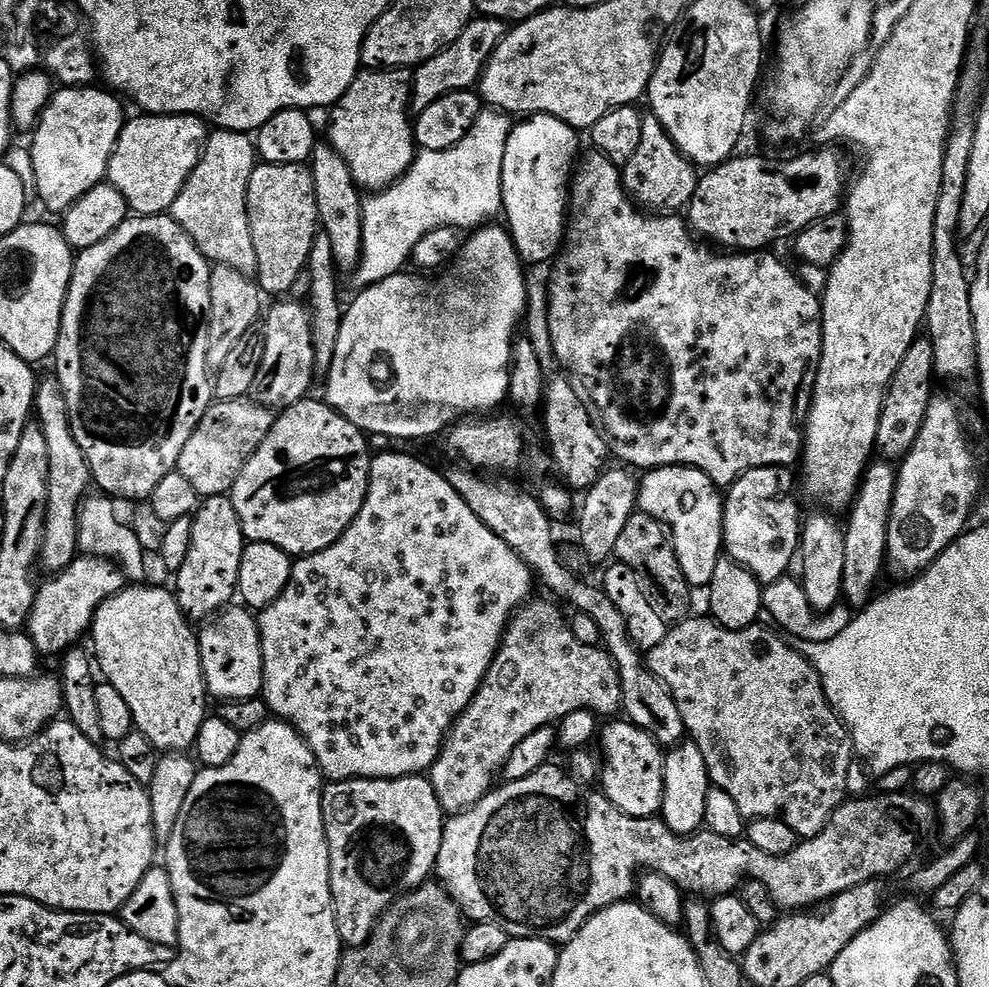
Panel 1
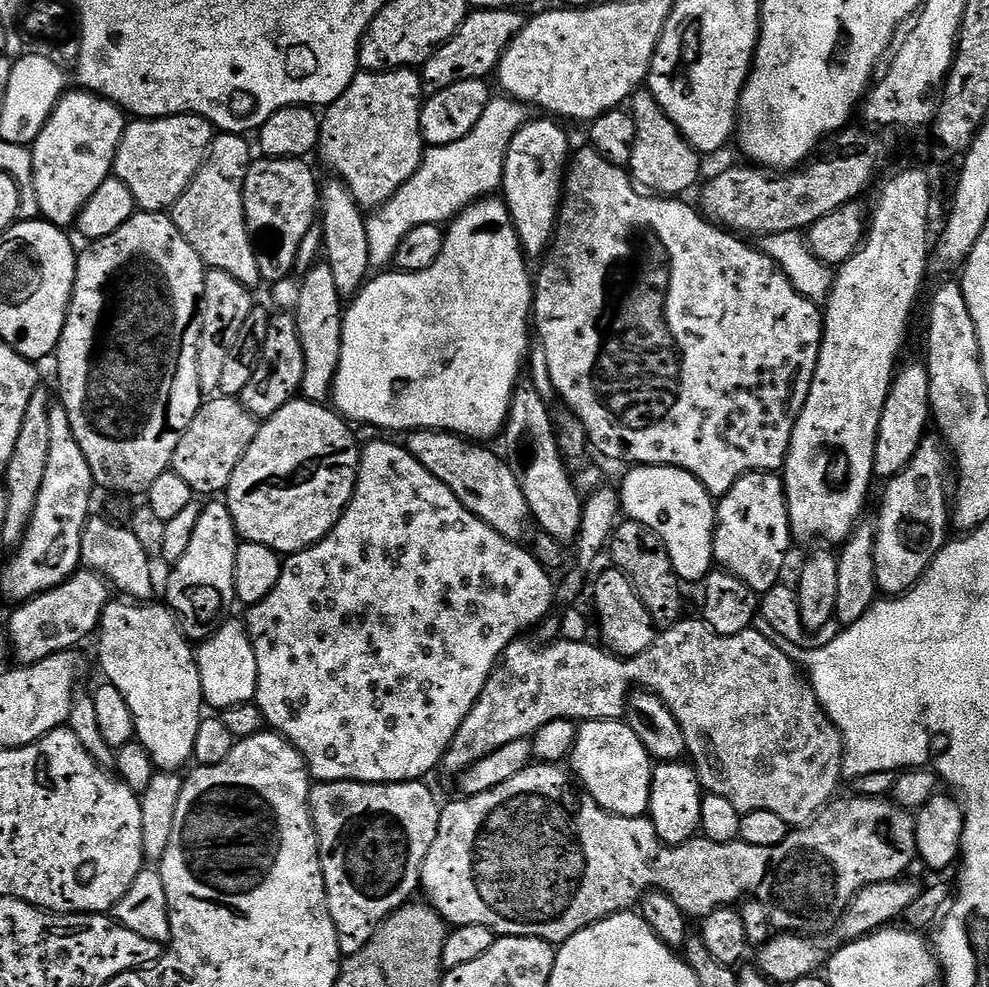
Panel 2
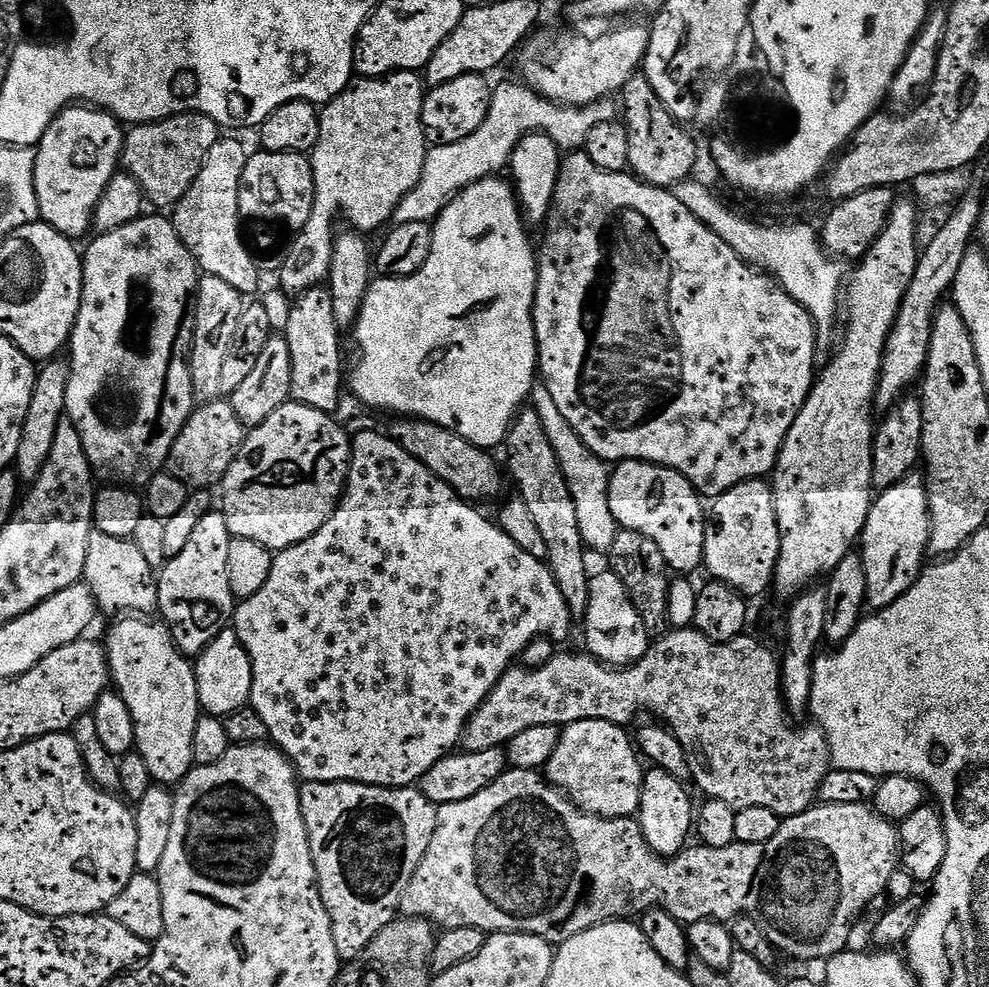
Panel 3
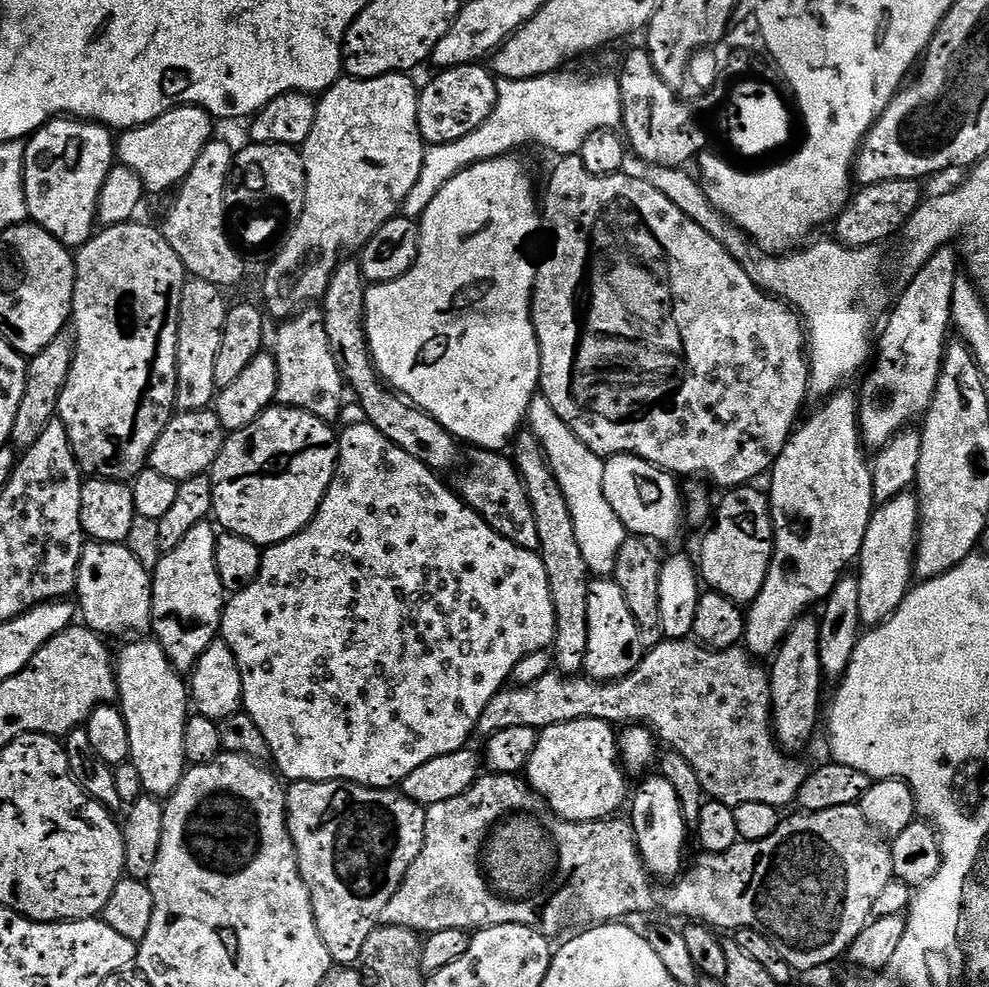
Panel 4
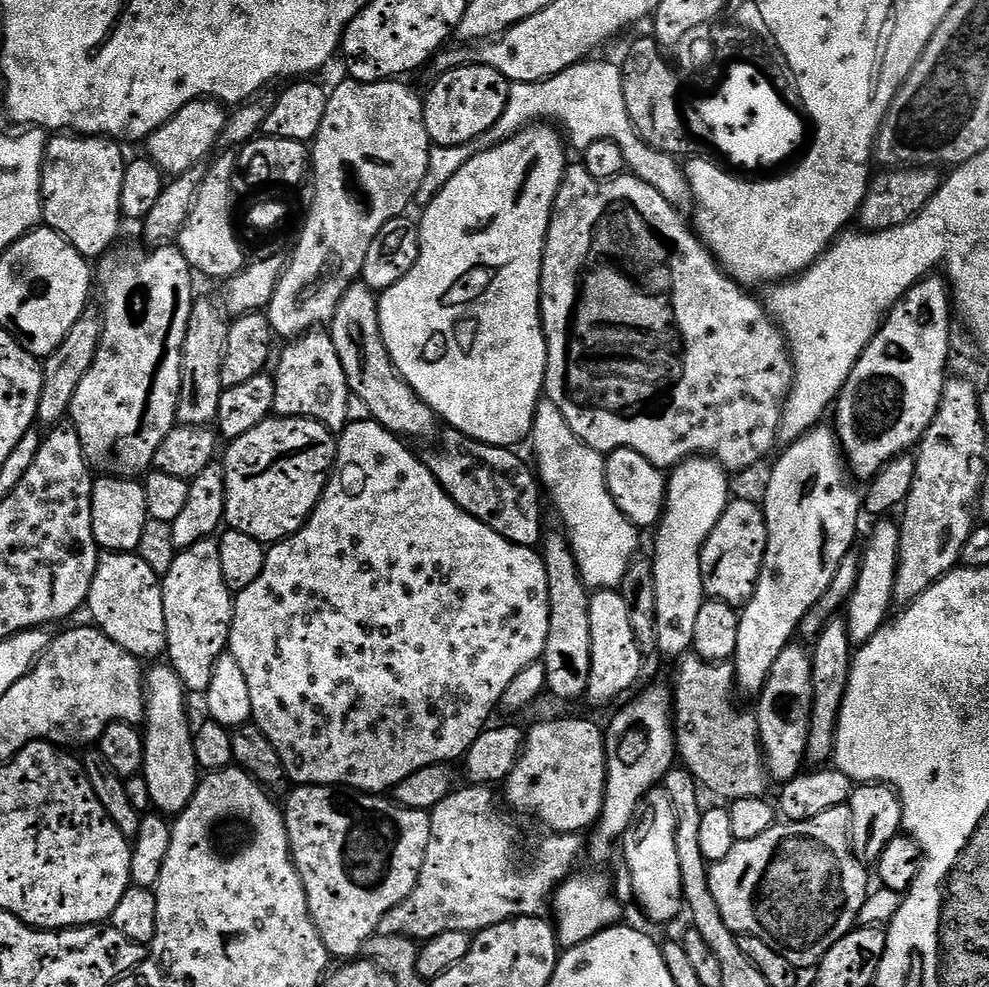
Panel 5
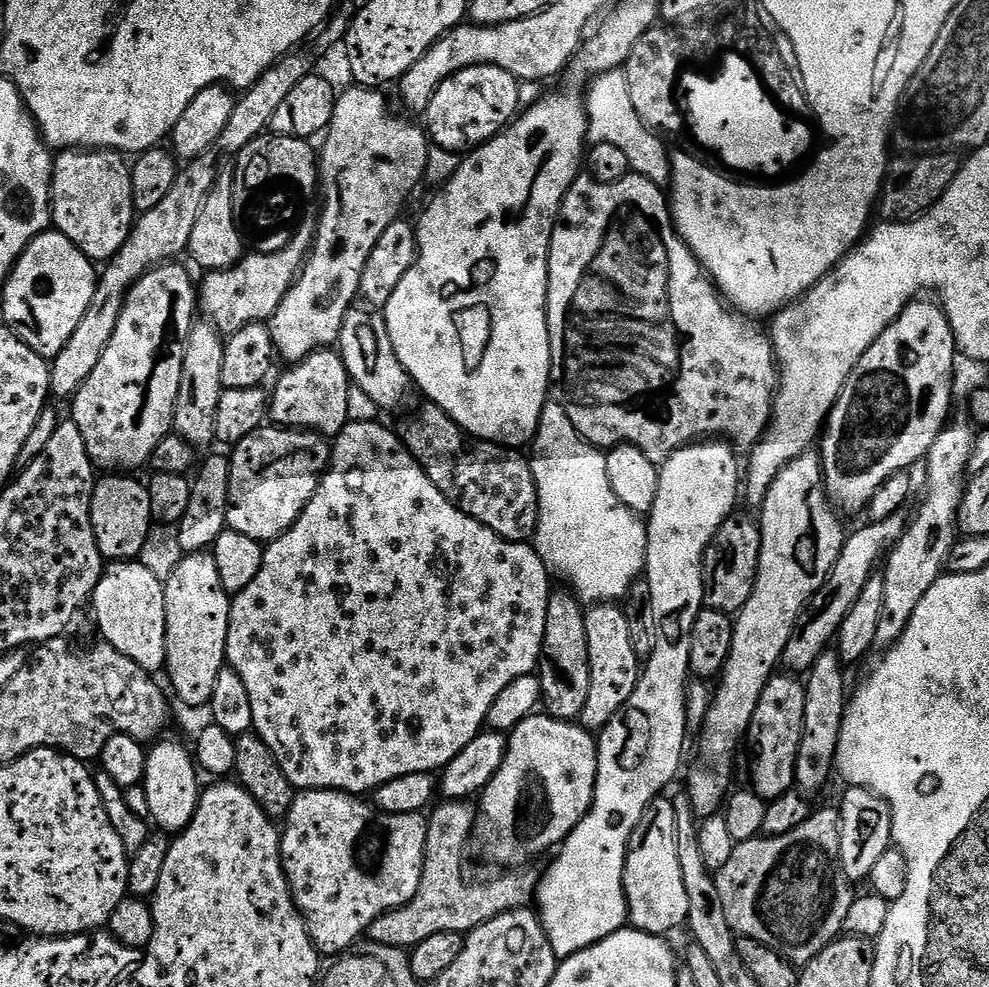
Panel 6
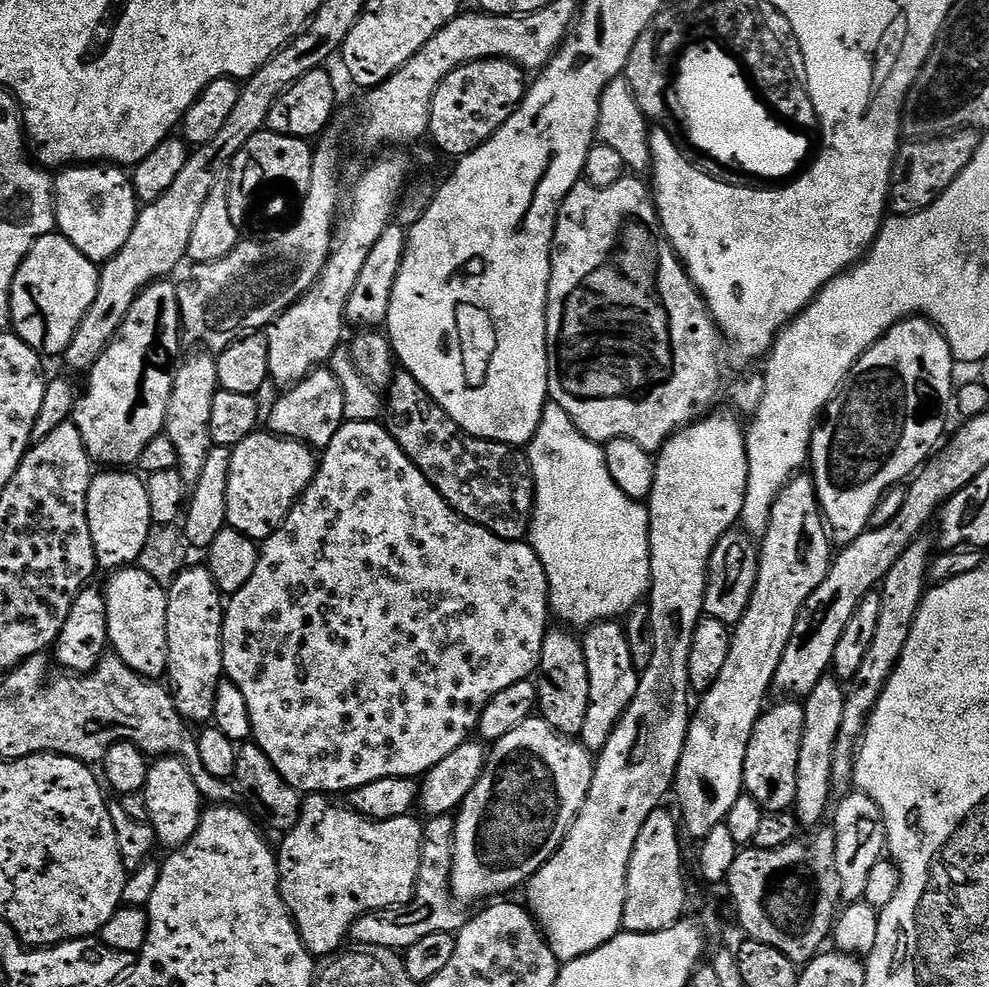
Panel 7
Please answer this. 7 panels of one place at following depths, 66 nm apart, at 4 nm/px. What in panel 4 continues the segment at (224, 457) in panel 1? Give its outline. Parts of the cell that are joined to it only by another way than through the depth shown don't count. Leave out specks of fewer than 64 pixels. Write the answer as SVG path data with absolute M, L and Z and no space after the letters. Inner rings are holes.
M181 411L173 415L171 423L152 451L151 471L162 474L162 478L175 480L181 486L190 480L199 480L208 474L204 472L211 473L217 467L220 455L224 452L225 441L226 431L215 411Z

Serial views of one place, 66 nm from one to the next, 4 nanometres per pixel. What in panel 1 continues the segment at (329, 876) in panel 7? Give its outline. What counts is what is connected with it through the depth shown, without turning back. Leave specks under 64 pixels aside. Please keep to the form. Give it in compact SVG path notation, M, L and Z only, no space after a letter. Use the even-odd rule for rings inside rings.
M427 775L403 776L393 780L361 780L353 778L351 780L337 780L329 783L322 793L322 814L324 815L324 833L328 839L328 849L330 850L330 886L332 887L332 905L336 911L336 921L338 922L338 934L341 945L348 948L357 948L365 944L372 936L376 924L381 916L391 908L392 903L399 900L406 892L413 892L433 875L438 850L442 846L442 834L446 823L446 813L444 807L438 802L434 794L434 786Z

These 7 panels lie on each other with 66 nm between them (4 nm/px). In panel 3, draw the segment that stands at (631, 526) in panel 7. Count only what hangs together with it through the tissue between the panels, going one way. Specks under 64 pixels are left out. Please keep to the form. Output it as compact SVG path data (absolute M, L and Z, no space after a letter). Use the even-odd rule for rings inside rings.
M543 382L532 385L530 407L537 412L546 437L549 438L550 444L557 454L562 474L569 484L570 494L573 495L575 509L578 512L578 526L585 545L589 549L597 548L600 554L607 553L618 531L616 519L614 514L610 514L608 505L609 465L605 461L599 460L588 449L586 442L582 442L582 438L578 438L578 434L574 434L574 426L570 426L570 422L566 422L566 418L562 418L558 405L554 402L554 397L550 395L550 390L546 390Z

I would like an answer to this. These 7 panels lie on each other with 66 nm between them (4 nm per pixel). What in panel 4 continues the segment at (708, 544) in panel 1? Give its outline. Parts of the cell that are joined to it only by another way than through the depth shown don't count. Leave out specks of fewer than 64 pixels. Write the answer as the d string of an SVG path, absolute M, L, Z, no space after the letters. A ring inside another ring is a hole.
M610 456L604 460L602 470L602 490L606 494L606 502L618 514L629 533L636 538L647 538L649 541L672 540L680 532L682 524L682 488L679 488L677 477L671 472L654 466L637 456Z

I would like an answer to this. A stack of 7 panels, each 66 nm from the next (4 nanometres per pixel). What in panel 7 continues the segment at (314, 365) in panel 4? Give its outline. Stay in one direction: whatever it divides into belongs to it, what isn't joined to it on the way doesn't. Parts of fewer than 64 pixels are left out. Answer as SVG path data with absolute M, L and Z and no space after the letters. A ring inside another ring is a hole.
M321 366L311 372L305 380L281 391L272 413L267 413L266 428L274 436L285 436L297 440L313 450L323 450L334 442L334 434L346 423L344 419L344 395L342 386L331 367Z

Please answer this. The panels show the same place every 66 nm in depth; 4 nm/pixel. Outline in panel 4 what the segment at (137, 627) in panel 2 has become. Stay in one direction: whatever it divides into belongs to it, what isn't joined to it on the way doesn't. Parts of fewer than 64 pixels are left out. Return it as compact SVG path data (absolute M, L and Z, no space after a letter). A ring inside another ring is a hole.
M136 638L118 652L118 670L120 673L120 686L126 690L126 715L132 746L131 759L136 765L138 774L142 778L145 793L157 798L168 798L176 793L184 781L185 773L190 767L186 752L186 732L190 719L190 688L185 677L177 672L168 657L163 644L155 639Z

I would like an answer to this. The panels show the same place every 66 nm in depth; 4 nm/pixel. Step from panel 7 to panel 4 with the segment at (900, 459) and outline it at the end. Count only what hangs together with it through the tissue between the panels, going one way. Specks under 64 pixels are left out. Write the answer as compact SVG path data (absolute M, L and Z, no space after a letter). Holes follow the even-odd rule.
M945 246L936 251L911 277L888 316L880 345L874 348L876 365L858 387L860 438L869 449L883 448L905 425L919 421L928 411L936 393L948 332L950 336L952 299L958 279L956 264L958 268L955 247Z

